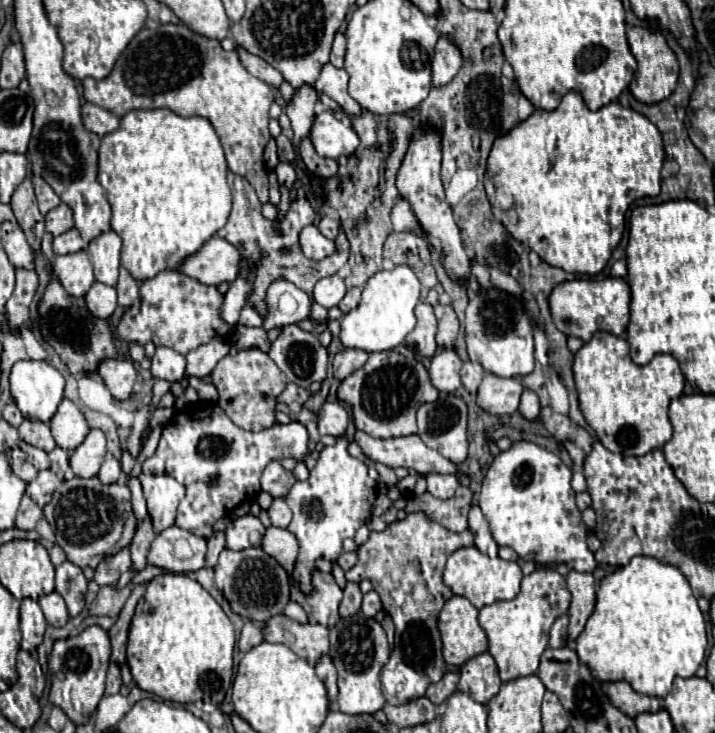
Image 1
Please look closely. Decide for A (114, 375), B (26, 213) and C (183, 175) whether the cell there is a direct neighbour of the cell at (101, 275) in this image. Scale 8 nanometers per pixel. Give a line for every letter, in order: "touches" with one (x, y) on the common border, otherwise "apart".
A: apart
B: apart
C: touches (121, 244)

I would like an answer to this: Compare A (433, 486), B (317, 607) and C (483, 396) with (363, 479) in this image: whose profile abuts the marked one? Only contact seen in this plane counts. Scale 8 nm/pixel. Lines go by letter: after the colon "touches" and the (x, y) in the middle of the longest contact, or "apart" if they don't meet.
A: apart
B: touches (309, 582)
C: apart

